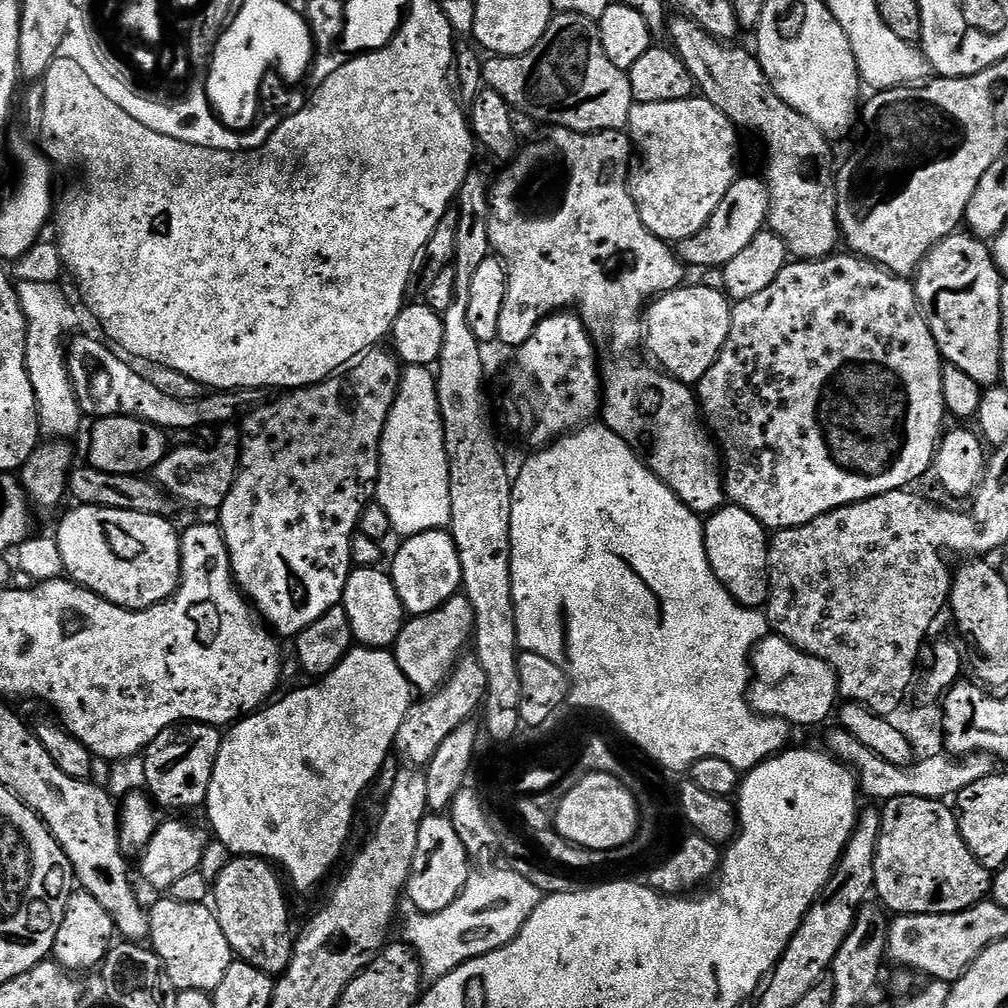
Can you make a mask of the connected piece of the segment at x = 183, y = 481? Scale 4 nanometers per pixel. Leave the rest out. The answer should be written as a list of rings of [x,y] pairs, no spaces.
[[[224,426],[219,429],[218,442],[211,446],[201,446],[193,442],[189,448],[173,447],[161,464],[154,469],[154,480],[172,498],[181,500],[192,508],[212,508],[218,510],[226,502],[226,494],[236,481],[236,472],[240,468],[240,434],[236,426]]]

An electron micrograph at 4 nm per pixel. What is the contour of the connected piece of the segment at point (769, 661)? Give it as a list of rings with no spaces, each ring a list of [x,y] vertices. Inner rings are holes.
[[[769,634],[756,645],[756,651],[752,653],[748,701],[755,712],[760,713],[761,716],[777,716],[785,720],[789,726],[820,724],[831,712],[833,715],[838,704],[836,672],[822,658],[814,658],[795,648],[790,641],[775,634]]]

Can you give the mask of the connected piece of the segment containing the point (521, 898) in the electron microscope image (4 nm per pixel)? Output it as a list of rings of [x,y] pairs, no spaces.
[[[511,867],[496,868],[493,872],[473,871],[458,898],[454,898],[446,910],[413,911],[404,924],[402,940],[416,952],[423,979],[435,982],[467,960],[490,954],[510,943],[530,914],[534,914],[541,899],[542,889],[526,882],[526,878],[512,871]]]

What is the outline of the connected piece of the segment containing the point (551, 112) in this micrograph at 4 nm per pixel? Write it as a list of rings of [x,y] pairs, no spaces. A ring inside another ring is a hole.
[[[561,12],[553,15],[542,42],[521,56],[492,56],[483,61],[483,83],[493,88],[506,100],[511,109],[522,111],[540,126],[565,128],[574,132],[619,132],[627,129],[630,110],[634,103],[630,78],[625,69],[614,66],[606,58],[602,34],[597,21],[582,14]]]

